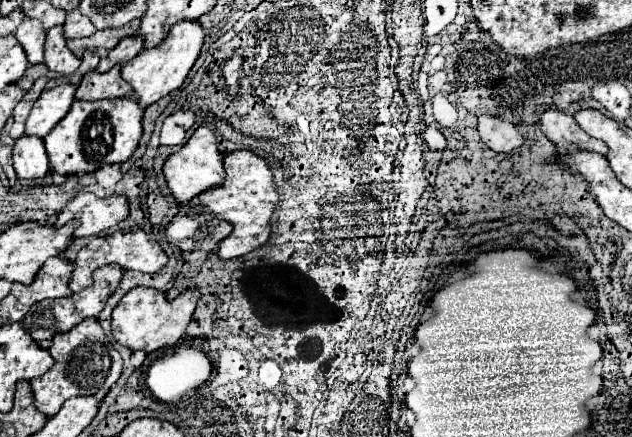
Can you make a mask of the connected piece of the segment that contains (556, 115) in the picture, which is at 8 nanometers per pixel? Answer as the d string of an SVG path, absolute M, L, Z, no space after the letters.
M548 108L542 116L540 116L540 126L542 132L546 134L546 138L550 142L554 142L558 152L566 152L570 148L570 144L578 144L586 150L594 150L600 154L606 154L606 146L602 140L588 136L570 114L564 114L560 110Z

